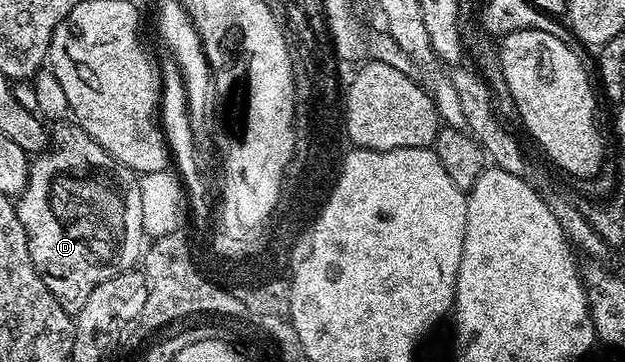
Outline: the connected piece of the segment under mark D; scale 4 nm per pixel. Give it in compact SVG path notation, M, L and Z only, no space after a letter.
M64 125L55 126L58 128L54 135L52 131L52 146L31 162L26 188L17 196L16 206L20 225L24 225L28 237L32 265L36 265L44 285L48 285L65 311L77 313L88 293L92 293L100 281L108 281L108 277L131 270L143 258L140 185L133 169L116 161L116 157L109 155L84 128L60 126Z

